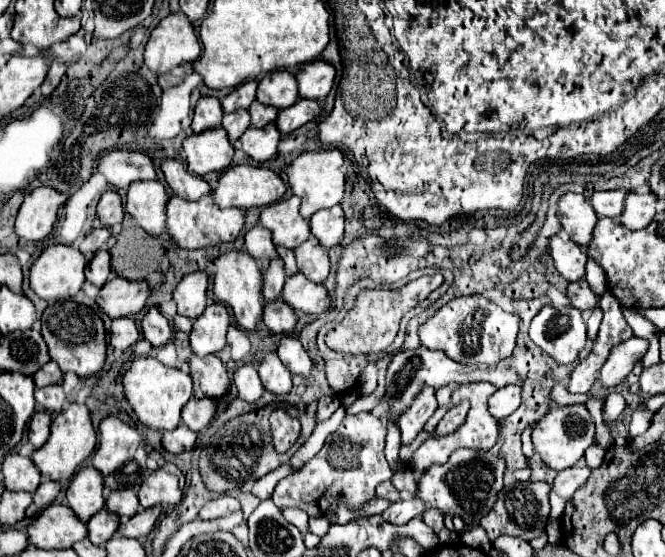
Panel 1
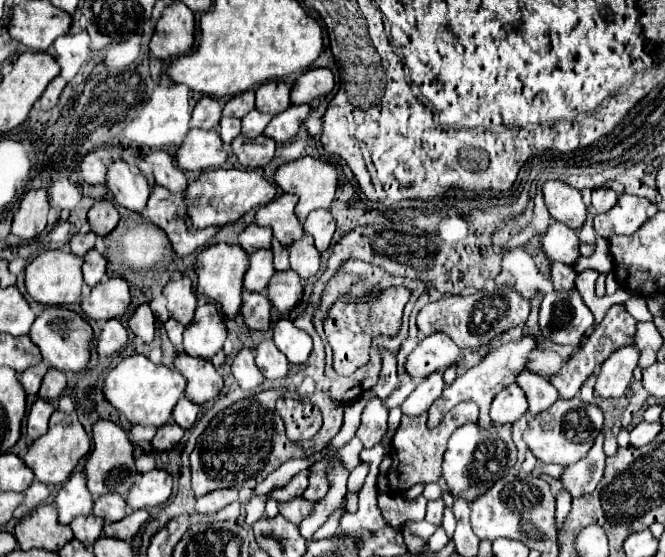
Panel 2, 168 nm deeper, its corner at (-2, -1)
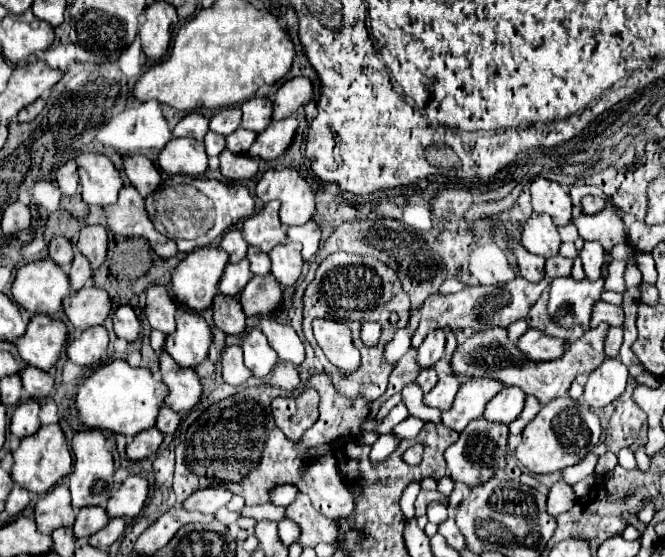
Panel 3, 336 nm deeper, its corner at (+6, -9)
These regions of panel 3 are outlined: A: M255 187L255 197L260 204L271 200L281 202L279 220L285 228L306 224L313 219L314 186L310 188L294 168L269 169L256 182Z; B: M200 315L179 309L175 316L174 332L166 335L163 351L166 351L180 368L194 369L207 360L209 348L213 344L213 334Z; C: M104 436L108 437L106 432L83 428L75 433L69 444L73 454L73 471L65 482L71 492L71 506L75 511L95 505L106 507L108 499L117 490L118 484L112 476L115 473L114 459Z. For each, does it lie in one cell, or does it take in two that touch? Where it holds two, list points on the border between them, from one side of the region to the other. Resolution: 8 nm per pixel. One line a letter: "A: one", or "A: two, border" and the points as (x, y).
A: one
B: one
C: one

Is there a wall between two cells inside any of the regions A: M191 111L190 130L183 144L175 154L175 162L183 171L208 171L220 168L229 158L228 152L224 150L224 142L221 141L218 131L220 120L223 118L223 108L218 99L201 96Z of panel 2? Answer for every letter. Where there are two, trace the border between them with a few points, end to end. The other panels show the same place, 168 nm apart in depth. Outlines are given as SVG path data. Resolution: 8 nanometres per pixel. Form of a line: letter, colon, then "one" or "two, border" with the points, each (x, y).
A: two, border (190, 129), (204, 129), (217, 129)

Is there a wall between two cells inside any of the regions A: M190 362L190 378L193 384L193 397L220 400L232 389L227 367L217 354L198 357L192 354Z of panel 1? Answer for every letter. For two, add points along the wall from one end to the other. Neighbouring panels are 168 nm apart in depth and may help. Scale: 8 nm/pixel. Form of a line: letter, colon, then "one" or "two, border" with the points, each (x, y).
A: one

